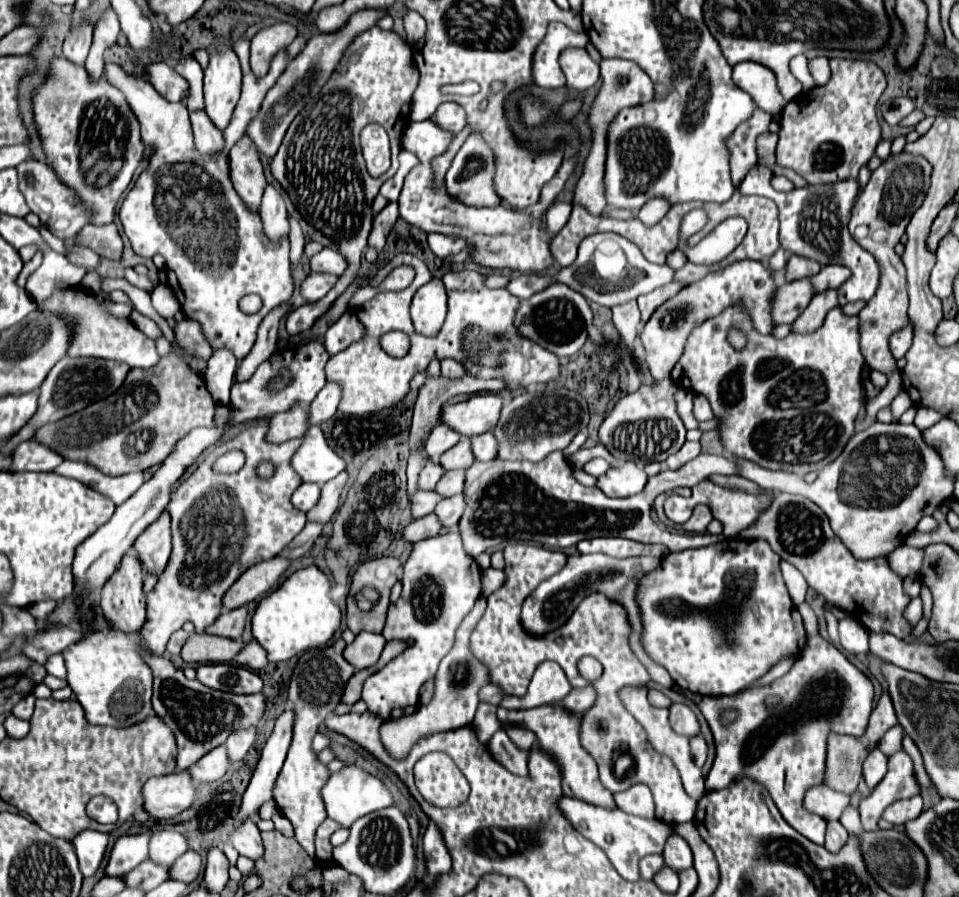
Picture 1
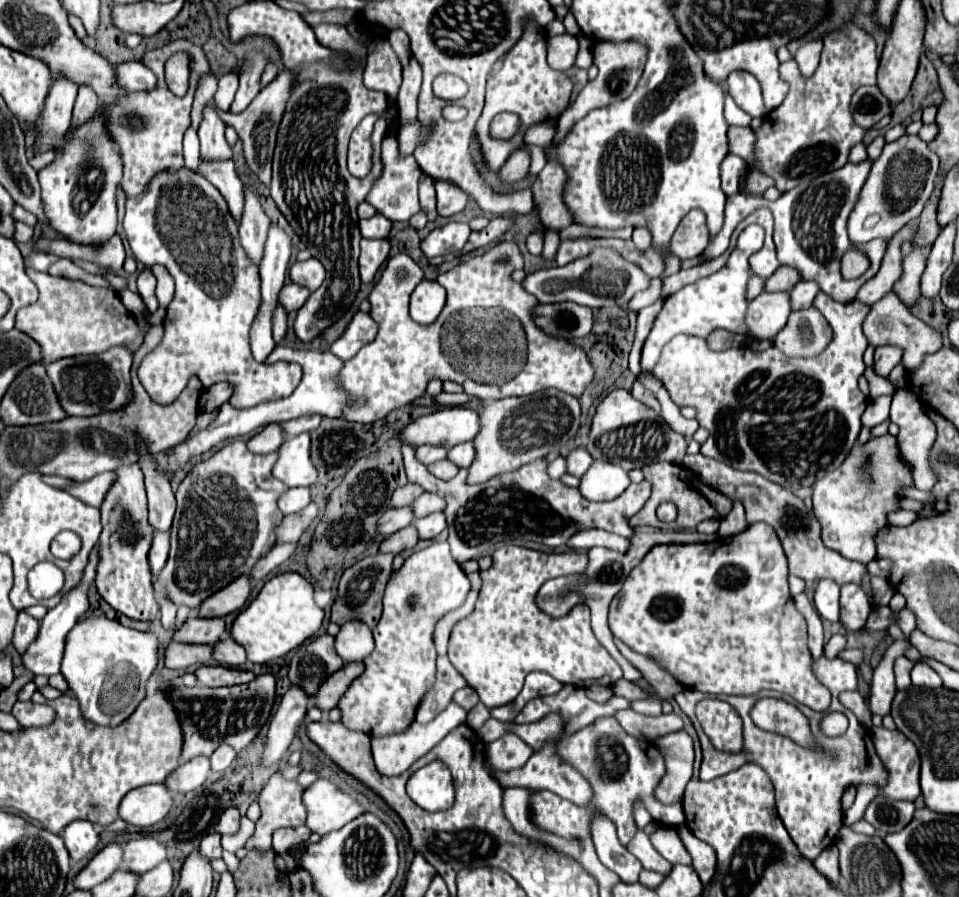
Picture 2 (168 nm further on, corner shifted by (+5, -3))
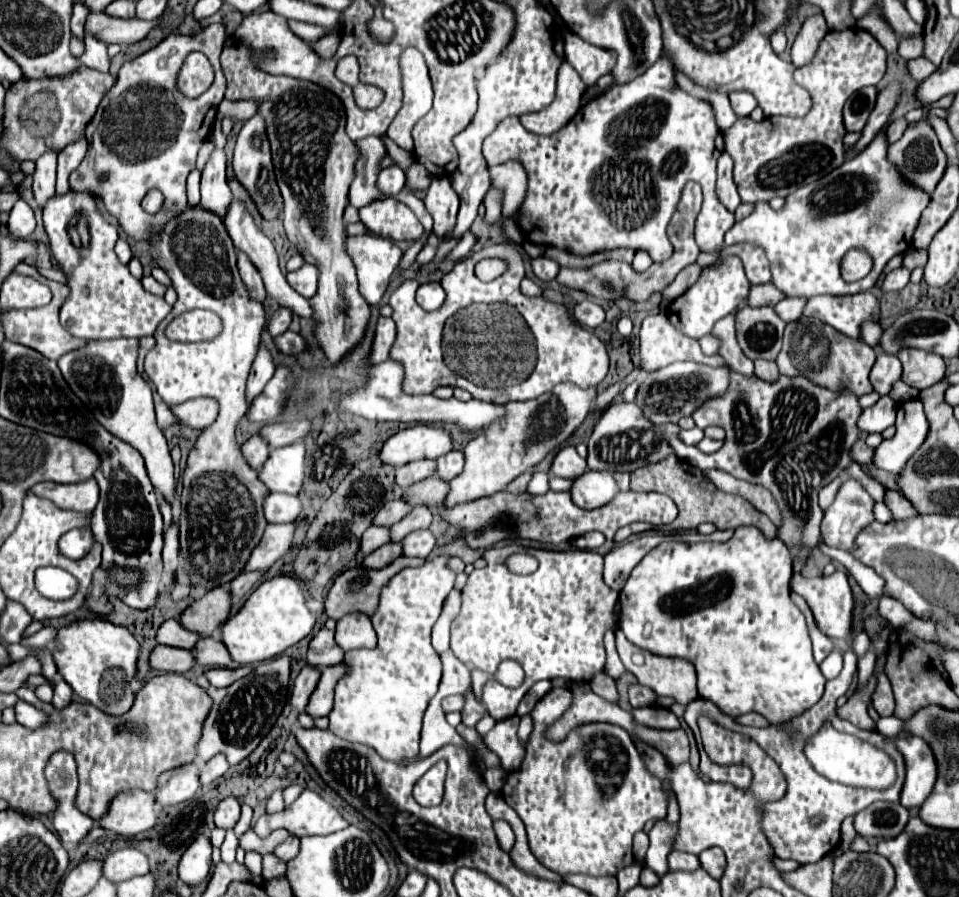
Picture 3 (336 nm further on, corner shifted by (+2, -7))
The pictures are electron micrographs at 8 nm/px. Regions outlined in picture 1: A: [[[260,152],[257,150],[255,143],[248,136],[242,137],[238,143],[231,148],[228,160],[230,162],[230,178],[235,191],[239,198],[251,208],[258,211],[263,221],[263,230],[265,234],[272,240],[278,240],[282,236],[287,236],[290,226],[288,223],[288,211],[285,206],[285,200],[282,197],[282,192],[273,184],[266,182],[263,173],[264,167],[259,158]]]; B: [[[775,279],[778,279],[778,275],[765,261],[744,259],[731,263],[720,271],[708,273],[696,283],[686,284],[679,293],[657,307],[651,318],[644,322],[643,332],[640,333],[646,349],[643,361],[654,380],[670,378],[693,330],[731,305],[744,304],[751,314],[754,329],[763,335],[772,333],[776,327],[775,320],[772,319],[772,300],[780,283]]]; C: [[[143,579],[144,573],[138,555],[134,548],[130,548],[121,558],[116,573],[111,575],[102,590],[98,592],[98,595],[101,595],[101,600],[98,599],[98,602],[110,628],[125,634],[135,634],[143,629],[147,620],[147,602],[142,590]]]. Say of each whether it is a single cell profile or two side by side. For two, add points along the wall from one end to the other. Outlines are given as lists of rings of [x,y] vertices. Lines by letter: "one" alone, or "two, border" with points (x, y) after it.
A: two, border (266, 182), (261, 196), (258, 210)
B: one
C: one

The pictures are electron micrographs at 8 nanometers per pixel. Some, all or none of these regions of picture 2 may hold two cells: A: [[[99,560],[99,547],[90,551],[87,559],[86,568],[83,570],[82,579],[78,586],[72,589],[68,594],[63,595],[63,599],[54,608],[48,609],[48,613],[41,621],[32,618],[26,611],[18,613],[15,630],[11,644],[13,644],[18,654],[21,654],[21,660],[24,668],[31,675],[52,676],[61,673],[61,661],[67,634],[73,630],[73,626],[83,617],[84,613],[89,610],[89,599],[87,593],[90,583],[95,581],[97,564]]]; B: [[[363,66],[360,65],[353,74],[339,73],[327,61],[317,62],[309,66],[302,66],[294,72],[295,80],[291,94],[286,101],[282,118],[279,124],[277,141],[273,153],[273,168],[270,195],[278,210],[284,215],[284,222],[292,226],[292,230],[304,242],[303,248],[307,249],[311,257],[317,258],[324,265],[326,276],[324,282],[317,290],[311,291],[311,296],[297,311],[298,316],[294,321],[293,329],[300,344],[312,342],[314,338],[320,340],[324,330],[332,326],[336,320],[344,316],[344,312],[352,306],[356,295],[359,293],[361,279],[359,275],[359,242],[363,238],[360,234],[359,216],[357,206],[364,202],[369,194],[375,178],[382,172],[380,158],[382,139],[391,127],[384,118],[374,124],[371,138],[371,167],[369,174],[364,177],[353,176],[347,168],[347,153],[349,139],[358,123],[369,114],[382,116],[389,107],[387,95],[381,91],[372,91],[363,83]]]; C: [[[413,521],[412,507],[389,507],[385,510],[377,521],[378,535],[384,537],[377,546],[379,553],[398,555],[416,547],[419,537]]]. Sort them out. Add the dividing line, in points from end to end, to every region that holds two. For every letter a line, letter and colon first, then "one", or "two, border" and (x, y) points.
A: two, border (39, 621), (36, 636), (21, 654)
B: one
C: two, border (412, 524), (409, 523), (384, 537)

